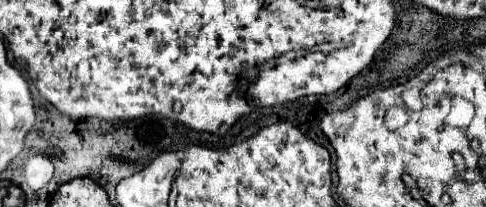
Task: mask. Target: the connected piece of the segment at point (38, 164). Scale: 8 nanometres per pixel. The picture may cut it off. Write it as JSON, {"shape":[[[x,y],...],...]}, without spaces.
{"shape":[[[31,156],[27,162],[25,162],[25,178],[27,178],[27,184],[33,188],[33,190],[41,190],[43,186],[47,186],[47,182],[51,180],[53,176],[53,162],[47,158],[47,156]]]}

